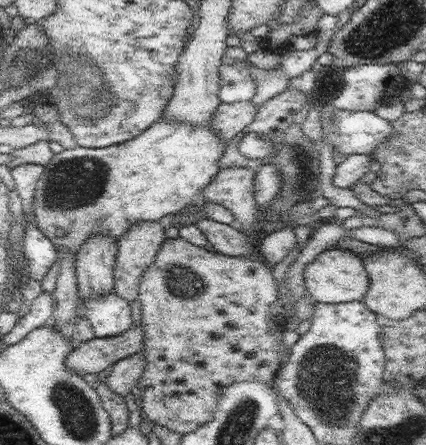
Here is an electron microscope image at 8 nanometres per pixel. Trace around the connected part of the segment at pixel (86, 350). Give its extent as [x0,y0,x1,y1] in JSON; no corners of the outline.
[66,322,145,376]

